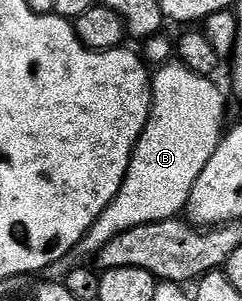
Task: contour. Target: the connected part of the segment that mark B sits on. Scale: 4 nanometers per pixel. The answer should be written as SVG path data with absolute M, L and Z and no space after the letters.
M179 62L162 64L155 69L152 76L152 109L132 152L126 178L118 194L112 199L112 204L102 210L94 226L84 235L78 249L79 255L95 257L96 252L106 246L106 242L110 242L110 238L118 238L118 234L134 226L179 217L187 209L194 182L198 182L198 174L206 170L206 162L210 162L210 154L214 154L214 150L220 145L220 137L226 128L224 96L216 82L202 74L194 74L194 70Z

